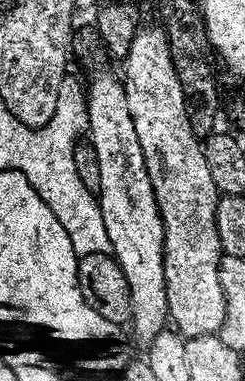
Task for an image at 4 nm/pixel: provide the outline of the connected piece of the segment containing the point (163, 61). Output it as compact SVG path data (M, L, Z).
M160 26L139 27L132 38L132 46L124 57L126 76L124 87L128 98L128 114L132 114L132 126L136 126L136 138L140 138L140 150L144 150L144 166L148 166L148 178L156 194L156 206L160 210L164 236L164 286L168 294L169 323L183 337L212 336L224 322L226 299L220 286L220 262L223 258L220 236L216 234L216 206L219 191L212 182L208 161L204 159L202 140L194 135L184 110L184 90L180 90L180 78L172 66L172 58L166 41L166 31Z

